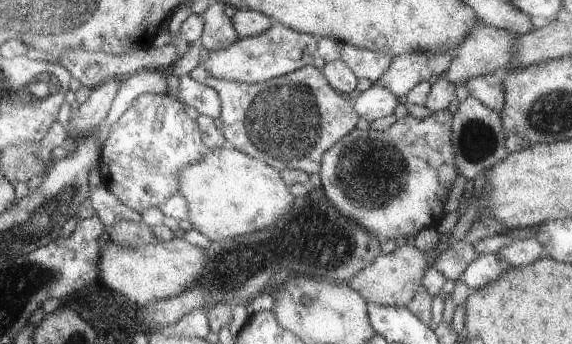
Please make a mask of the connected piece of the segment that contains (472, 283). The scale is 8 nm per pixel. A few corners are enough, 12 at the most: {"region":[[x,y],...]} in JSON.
{"region":[[479,254],[458,277],[469,291],[494,282],[511,266]]}

